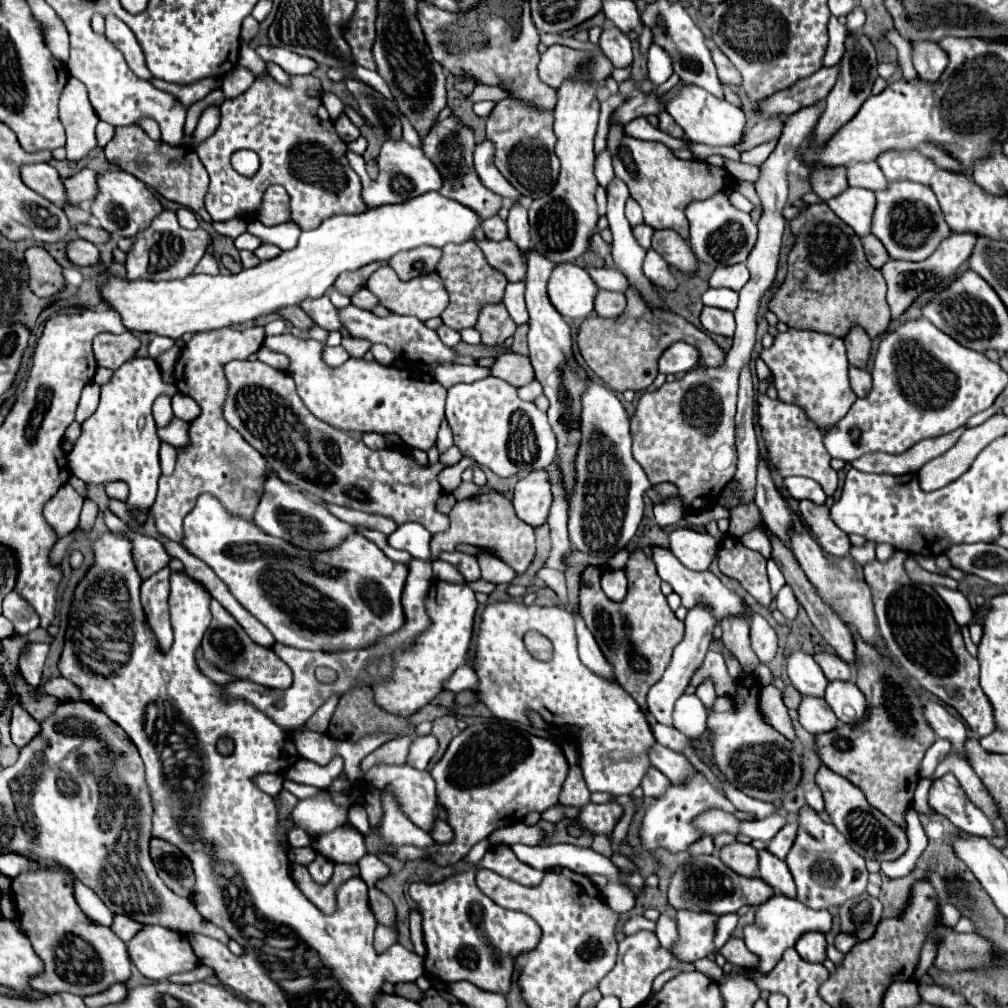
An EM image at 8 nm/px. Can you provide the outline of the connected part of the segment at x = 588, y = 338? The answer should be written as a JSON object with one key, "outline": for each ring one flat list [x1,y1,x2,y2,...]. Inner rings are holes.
{"outline":[[632,286,626,288,624,296,628,304,622,316,610,318,610,320,600,316,590,316,580,324,580,330,576,336,578,350,584,362,588,364,588,368,614,392,646,390,658,376,658,356,662,356,662,352,670,344,680,340,700,350,702,366,710,368,724,362,724,352,716,346,716,342,708,334,704,334,690,322,686,322,682,316,670,310,648,306]]}

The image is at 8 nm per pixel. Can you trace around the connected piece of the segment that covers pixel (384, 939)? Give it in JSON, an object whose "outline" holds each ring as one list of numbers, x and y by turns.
{"outline":[[378,924,374,932,374,947,378,953,384,952,396,942,396,932]]}

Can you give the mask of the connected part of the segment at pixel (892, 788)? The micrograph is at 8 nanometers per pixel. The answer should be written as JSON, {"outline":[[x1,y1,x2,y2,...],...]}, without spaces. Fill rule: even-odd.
{"outline":[[854,636,854,642,858,654,856,684,866,696,866,716,858,724,838,726,814,736,816,752,826,768,858,786,874,808,904,828,904,812,912,804,920,762,936,736,926,724,922,704,908,682,906,672,894,660,878,656,878,652,862,638]]}

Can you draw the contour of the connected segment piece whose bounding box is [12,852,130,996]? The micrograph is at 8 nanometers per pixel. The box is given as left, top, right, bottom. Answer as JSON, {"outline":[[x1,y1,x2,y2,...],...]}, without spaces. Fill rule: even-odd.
{"outline":[[32,852,16,854,40,864,38,872,26,870,12,880,18,924,32,942,34,952,44,962,42,974,30,978,30,988,40,994,72,992,78,996,88,996,102,992,116,982,126,982,130,978,126,944,110,928,96,924,80,910,74,896,72,872,54,860,34,856]]}

